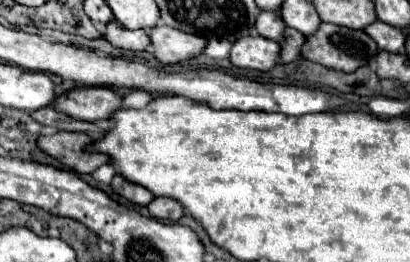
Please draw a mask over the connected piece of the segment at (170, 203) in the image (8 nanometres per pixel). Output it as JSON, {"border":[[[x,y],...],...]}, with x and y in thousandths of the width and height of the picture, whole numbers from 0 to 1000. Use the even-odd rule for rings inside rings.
{"border":[[[376,756],[361,779],[361,809],[366,809],[366,824],[376,824],[385,840],[420,840],[420,847],[429,847],[449,824],[449,794],[424,756]]]}

